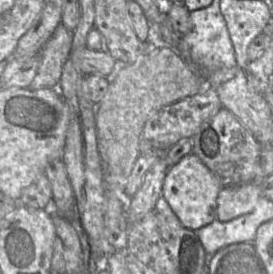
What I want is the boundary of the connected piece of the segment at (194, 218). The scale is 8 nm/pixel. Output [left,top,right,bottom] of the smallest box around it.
[162,153,221,231]

